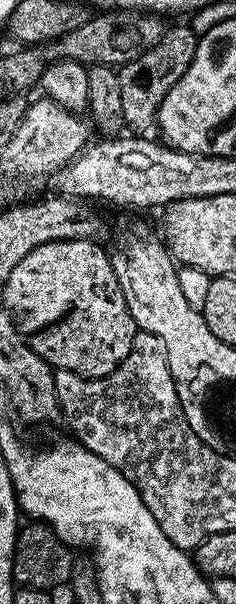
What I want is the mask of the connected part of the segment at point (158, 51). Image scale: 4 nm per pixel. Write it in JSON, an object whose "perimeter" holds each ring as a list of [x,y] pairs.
{"perimeter":[[[171,25],[161,37],[161,41],[157,41],[157,45],[145,49],[141,57],[118,68],[121,81],[121,113],[124,124],[135,130],[132,132],[147,133],[150,132],[147,131],[150,127],[152,130],[156,126],[161,101],[165,101],[165,93],[169,93],[169,89],[173,89],[177,81],[181,81],[185,69],[189,69],[193,61],[193,53],[197,53],[198,44],[199,36],[190,25],[183,25],[183,27]]]}

